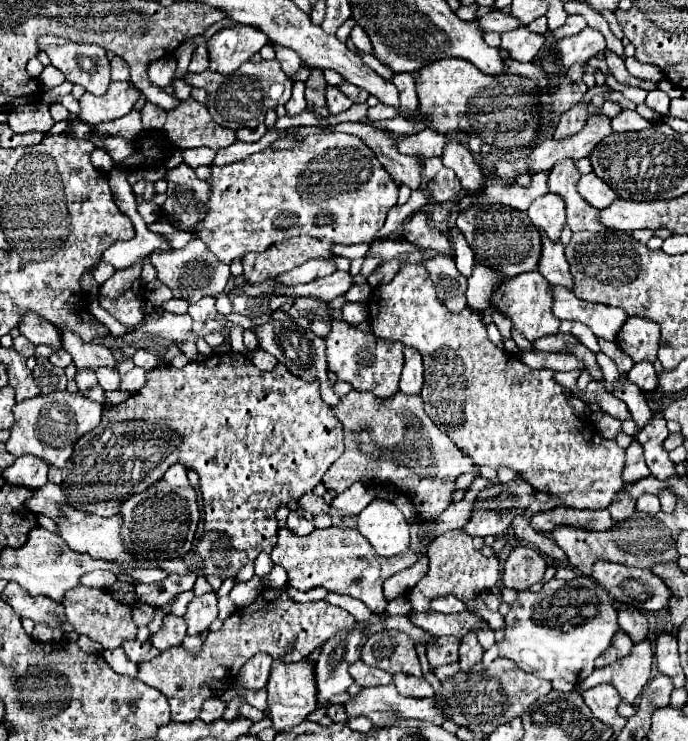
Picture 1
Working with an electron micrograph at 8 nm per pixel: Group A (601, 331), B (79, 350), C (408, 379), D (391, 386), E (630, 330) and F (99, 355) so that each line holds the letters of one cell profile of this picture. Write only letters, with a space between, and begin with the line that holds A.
A
B F
C
D
E

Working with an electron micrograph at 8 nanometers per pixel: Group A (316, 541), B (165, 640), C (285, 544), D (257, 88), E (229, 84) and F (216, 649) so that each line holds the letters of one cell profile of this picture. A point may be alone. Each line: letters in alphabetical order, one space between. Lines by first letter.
A C
B
D E
F

